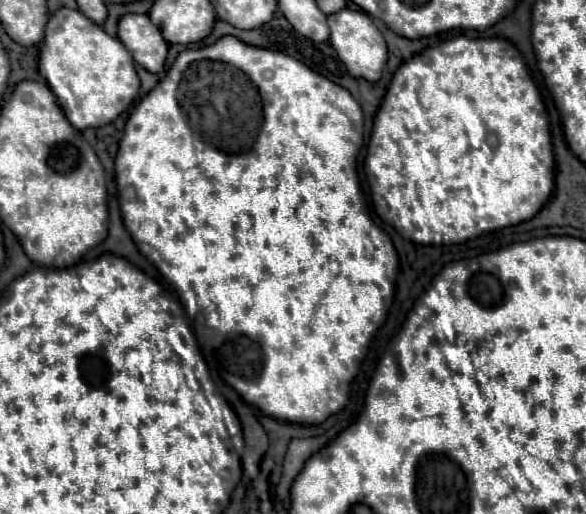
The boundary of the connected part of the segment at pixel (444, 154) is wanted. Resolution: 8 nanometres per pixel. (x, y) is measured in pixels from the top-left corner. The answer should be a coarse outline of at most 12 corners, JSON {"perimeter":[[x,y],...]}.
{"perimeter":[[520,51],[394,73],[364,171],[404,239],[462,243],[554,193]]}

